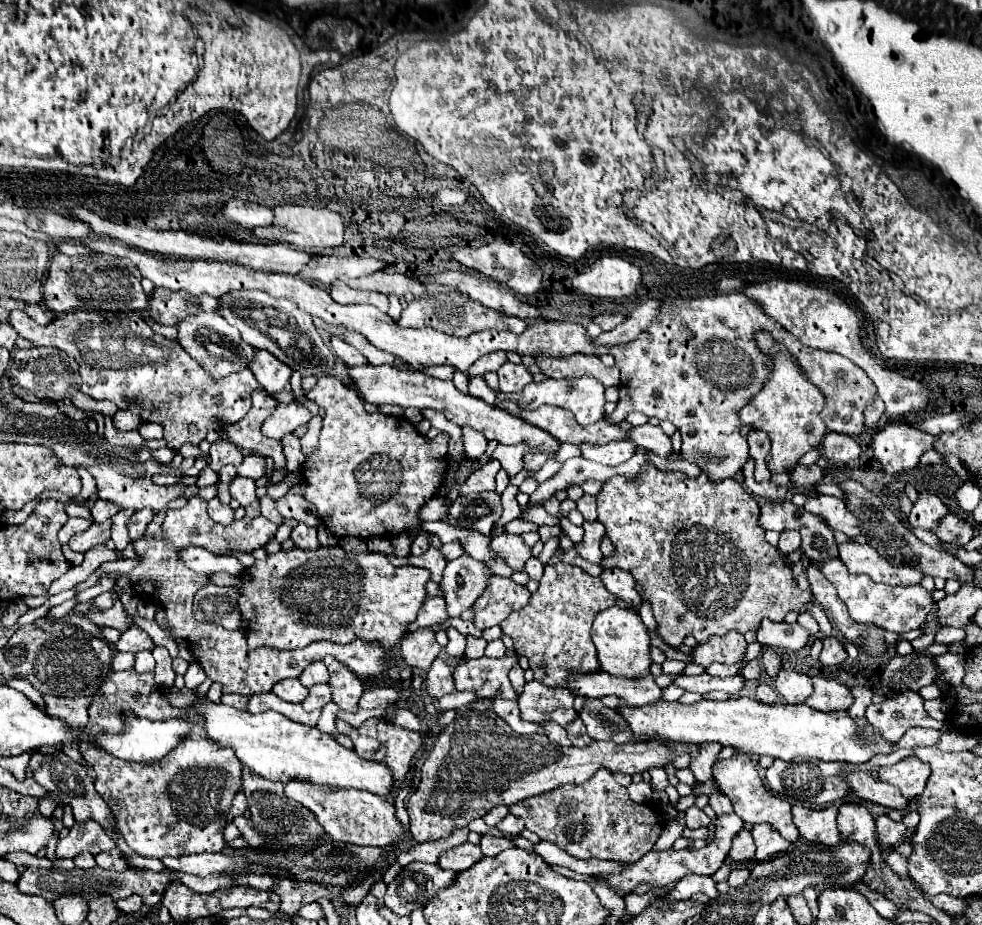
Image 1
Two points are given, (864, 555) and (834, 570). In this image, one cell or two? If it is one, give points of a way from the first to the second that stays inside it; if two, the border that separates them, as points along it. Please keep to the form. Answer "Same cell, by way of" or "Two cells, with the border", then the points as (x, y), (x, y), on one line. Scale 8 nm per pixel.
Two cells, with the border (839, 559), (851, 573), (867, 574), (867, 577), (880, 584), (896, 586), (915, 586), (916, 584), (921, 584)

